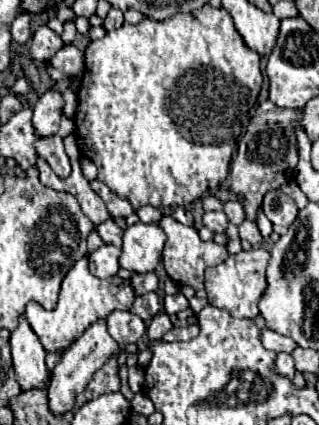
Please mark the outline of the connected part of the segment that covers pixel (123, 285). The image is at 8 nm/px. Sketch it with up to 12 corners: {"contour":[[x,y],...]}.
{"contour":[[86,254],[64,276],[56,308],[26,306],[48,352],[94,320],[130,310],[130,280],[96,278]]}

